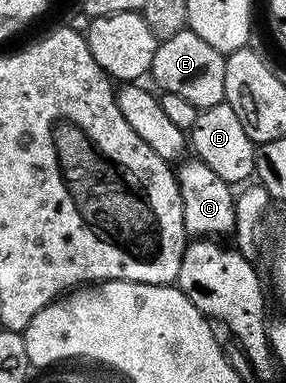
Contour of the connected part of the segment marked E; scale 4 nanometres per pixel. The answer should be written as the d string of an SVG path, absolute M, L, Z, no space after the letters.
M189 28L180 31L180 35L172 35L172 39L158 42L156 55L152 55L152 67L149 76L159 85L162 93L180 95L188 99L199 111L208 107L216 107L225 102L224 95L224 63L226 57L216 47L204 43L200 35Z

